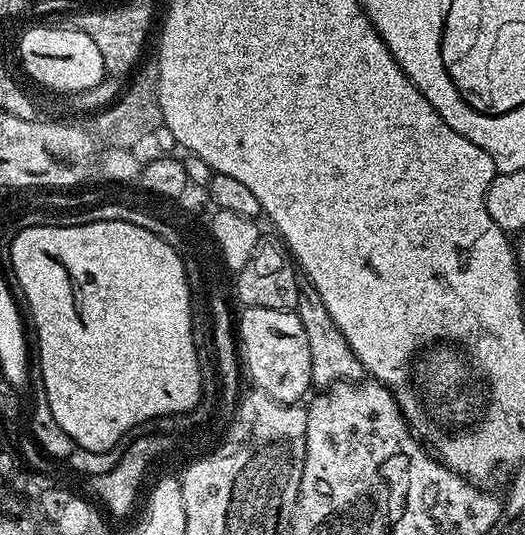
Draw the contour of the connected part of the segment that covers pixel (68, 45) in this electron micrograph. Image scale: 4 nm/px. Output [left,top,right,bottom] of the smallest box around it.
[20,25,106,96]

